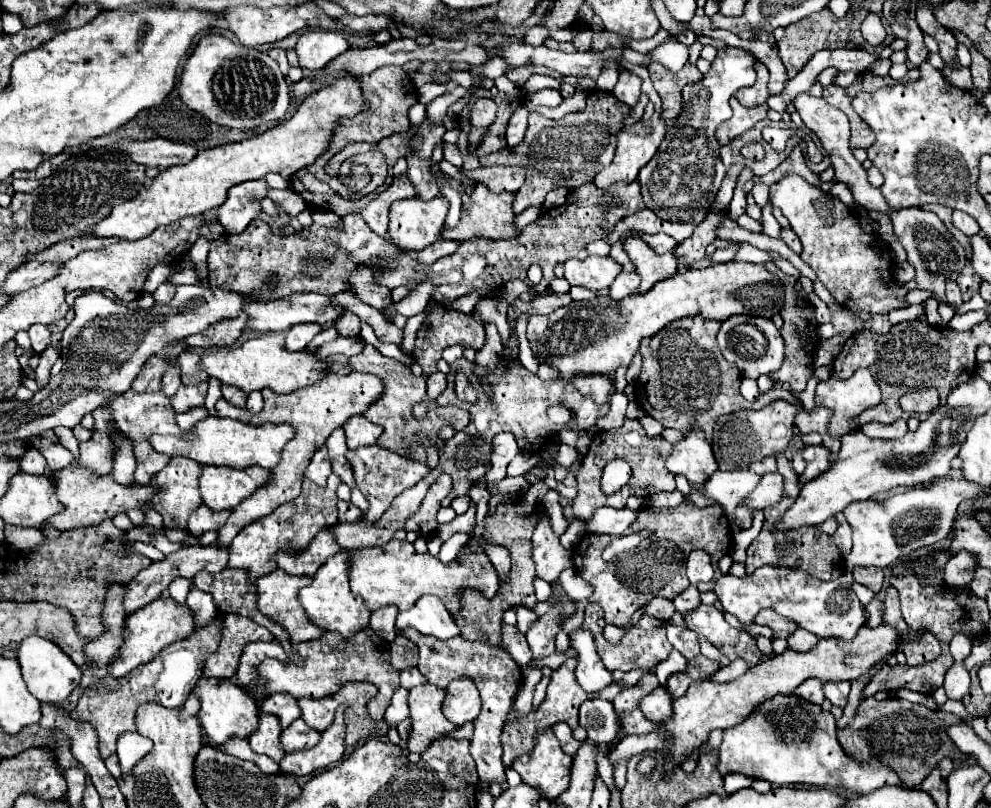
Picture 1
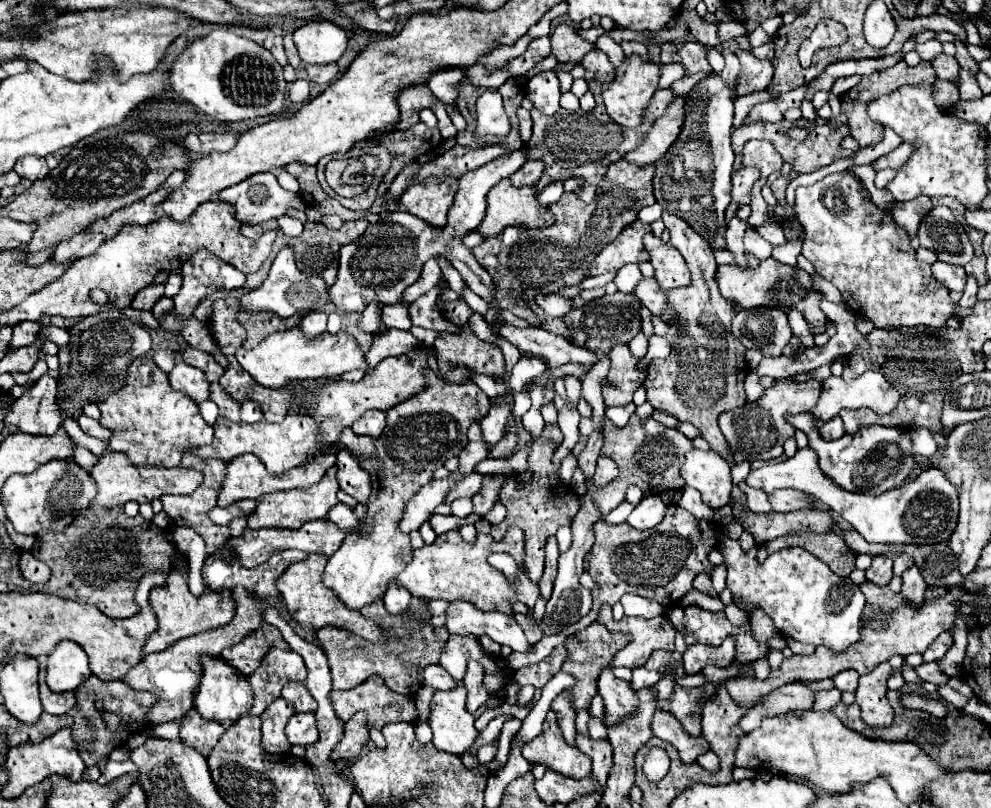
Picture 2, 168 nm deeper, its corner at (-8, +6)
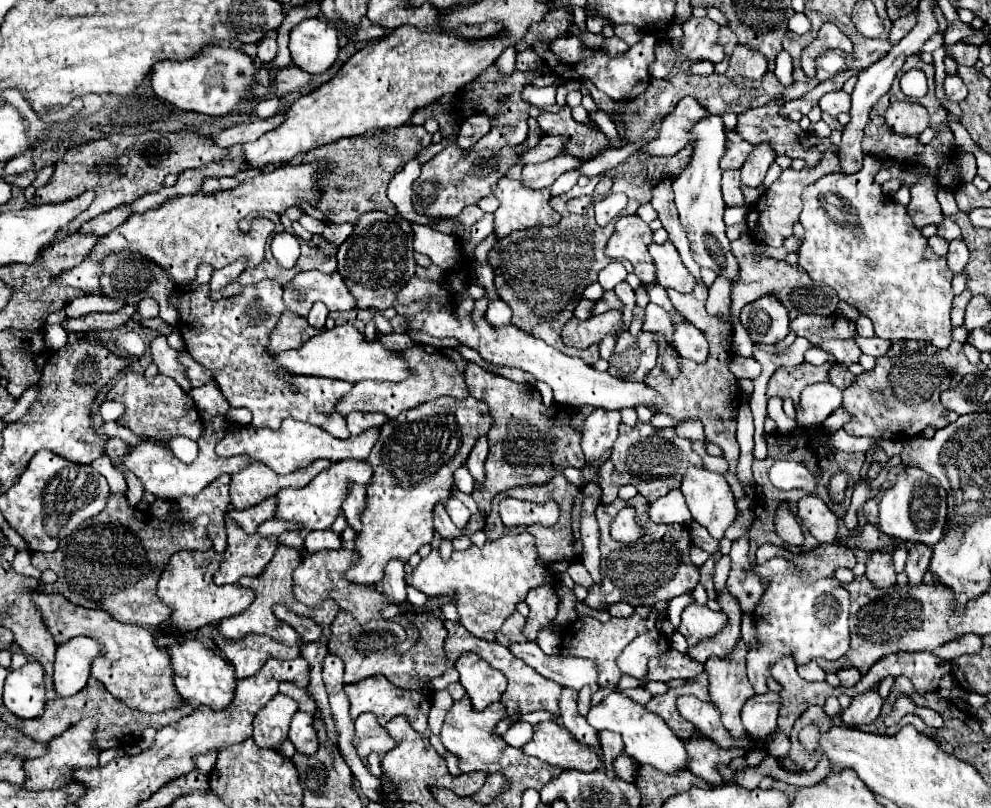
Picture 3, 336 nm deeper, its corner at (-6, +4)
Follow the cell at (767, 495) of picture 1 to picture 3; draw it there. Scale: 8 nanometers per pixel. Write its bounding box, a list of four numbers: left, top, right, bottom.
[799,496,837,544]

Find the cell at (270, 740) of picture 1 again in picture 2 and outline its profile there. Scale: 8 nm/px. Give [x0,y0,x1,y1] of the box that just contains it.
[261,698,295,754]

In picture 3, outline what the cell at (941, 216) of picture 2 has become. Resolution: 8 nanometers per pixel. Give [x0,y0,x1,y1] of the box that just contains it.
[937,218,961,242]

